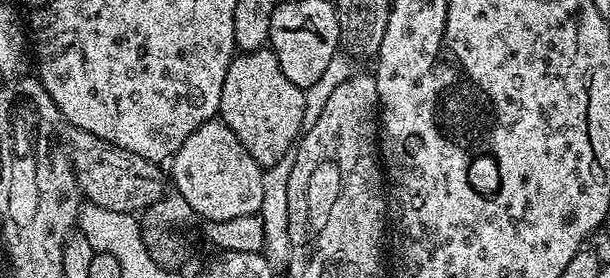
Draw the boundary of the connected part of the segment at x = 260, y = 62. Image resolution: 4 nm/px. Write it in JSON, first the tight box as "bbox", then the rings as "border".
{"bbox":[218,47,305,168],"border":[[[270,47],[258,48],[256,52],[244,52],[232,59],[221,86],[221,102],[218,119],[249,150],[251,157],[260,168],[272,168],[281,158],[285,158],[296,147],[304,131],[305,102],[304,89],[293,86],[277,62]]]}

